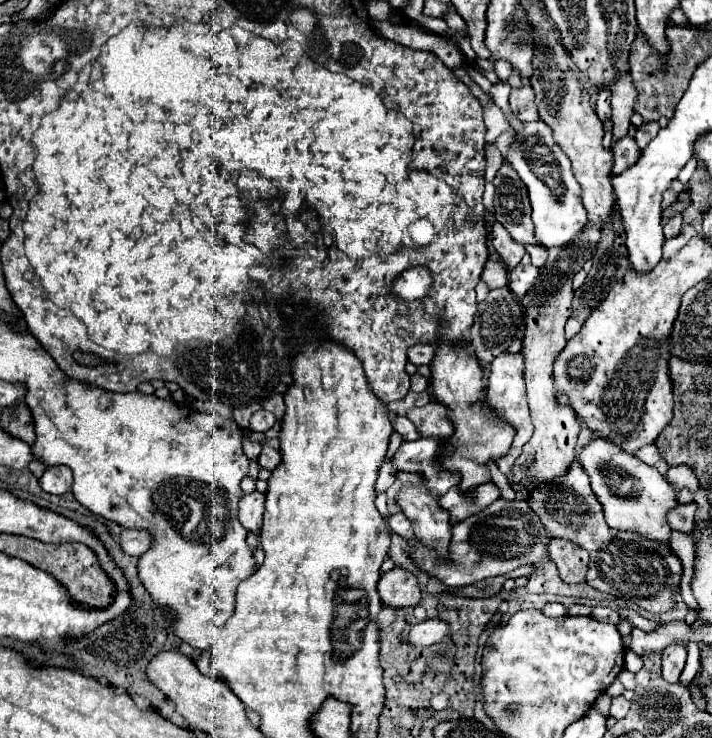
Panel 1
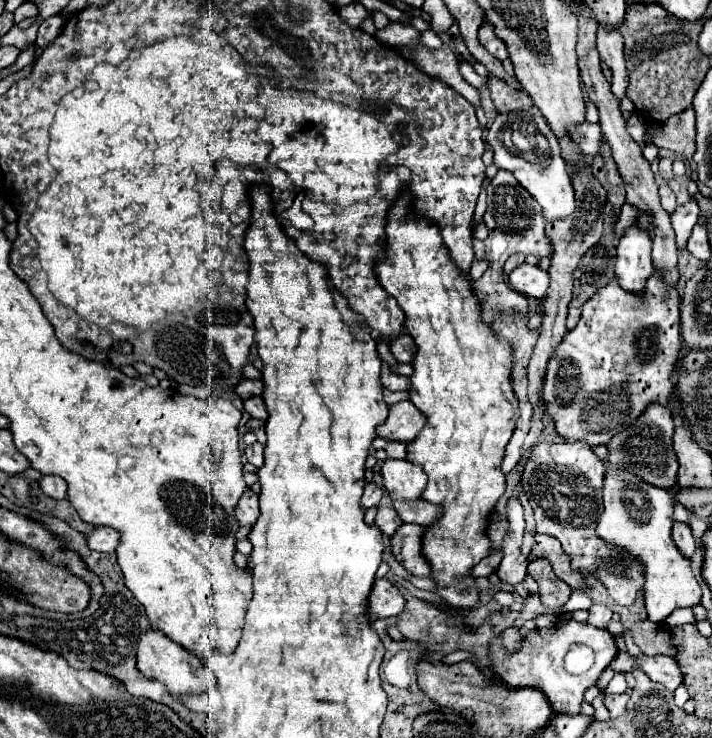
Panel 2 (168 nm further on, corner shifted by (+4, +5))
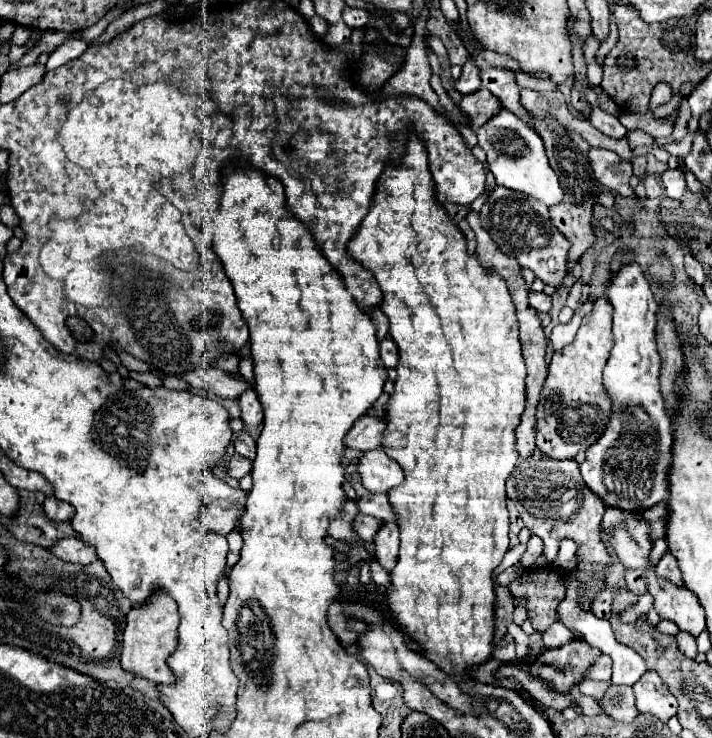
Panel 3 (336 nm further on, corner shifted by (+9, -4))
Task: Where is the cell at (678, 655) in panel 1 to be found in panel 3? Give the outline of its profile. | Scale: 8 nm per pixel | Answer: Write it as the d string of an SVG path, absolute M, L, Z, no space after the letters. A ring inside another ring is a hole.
M647 670L641 680L633 684L633 692L635 706L641 714L651 714L661 722L667 722L677 714L677 700L673 698L673 694L669 694L669 690L655 672Z

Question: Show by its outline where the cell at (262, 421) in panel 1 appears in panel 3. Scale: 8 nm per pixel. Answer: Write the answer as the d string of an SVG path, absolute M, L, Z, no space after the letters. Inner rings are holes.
M247 390L245 394L241 394L239 404L241 404L241 420L247 426L257 426L263 422L263 406L255 390Z

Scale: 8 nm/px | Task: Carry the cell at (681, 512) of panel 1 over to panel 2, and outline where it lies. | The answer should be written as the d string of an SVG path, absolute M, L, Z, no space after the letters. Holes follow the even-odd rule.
M674 521L672 539L674 539L676 547L682 551L684 557L692 557L694 555L694 537L692 537L692 529L690 529L688 523Z

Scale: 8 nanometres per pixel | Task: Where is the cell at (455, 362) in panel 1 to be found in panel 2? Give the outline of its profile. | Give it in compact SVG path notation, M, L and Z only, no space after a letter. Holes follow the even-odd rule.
M406 195L398 197L398 201L394 203L394 209L390 209L388 219L390 219L390 221L388 221L388 225L386 225L386 257L380 259L380 261L376 263L376 273L378 273L378 281L382 283L382 287L398 301L400 309L406 313L406 323L404 323L404 327L406 327L408 335L412 335L412 339L414 339L414 343L416 343L416 357L414 357L414 361L412 361L414 373L412 373L412 377L410 377L410 379L412 379L410 401L428 417L428 423L424 425L422 433L418 433L418 437L416 437L412 443L408 443L408 461L420 465L420 467L424 469L424 473L428 475L428 483L426 483L426 489L424 489L424 493L422 493L422 499L426 499L426 501L430 501L430 503L440 503L440 505L444 505L444 515L442 515L438 521L434 521L434 523L428 527L426 535L424 535L422 553L424 553L424 557L430 561L430 565L434 567L434 577L432 577L432 579L434 579L436 585L438 585L438 595L444 597L444 599L446 599L448 603L452 603L452 605L458 605L458 607L472 607L472 605L478 601L478 591L476 591L476 585L474 585L472 577L468 575L468 571L470 571L480 559L484 559L484 557L488 555L490 541L488 541L488 537L486 537L486 533L484 533L484 529L486 529L486 519L488 519L490 511L494 509L498 497L500 497L500 495L504 493L504 489L506 489L506 477L504 477L504 473L500 471L500 463L502 463L506 445L508 445L508 441L510 441L510 437L512 437L512 431L514 431L514 427L516 427L516 421L518 421L518 417L520 417L520 413L518 413L518 401L516 401L514 391L512 391L512 387L510 387L510 363L512 363L512 359L510 359L510 345L508 345L506 341L496 339L496 335L492 333L492 329L484 325L482 315L480 315L478 301L476 301L476 297L472 295L470 279L468 279L468 277L462 277L460 271L456 269L456 265L452 263L452 259L450 259L450 255L448 255L448 249L444 247L444 243L442 243L442 239L440 239L438 227L436 227L436 225L430 225L426 219L424 219L424 221L418 221L418 219L414 219L414 217L408 217L408 197L406 197Z

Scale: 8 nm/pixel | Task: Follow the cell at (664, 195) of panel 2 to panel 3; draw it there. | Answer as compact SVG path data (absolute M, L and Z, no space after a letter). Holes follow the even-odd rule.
M643 174L643 176L647 176L647 178L643 180L643 186L645 186L647 198L659 198L659 196L663 194L663 188L661 188L661 184L657 182L657 178L651 176L651 174Z

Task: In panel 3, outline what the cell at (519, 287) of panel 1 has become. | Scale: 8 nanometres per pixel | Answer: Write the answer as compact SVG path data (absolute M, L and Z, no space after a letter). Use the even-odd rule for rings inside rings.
M531 292L529 296L529 302L531 306L537 310L537 312L543 312L543 314L549 314L551 312L551 296L547 294L537 294L537 292Z

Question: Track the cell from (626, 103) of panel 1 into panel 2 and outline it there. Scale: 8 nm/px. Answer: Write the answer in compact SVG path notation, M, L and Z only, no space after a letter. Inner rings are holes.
M598 29L598 53L600 61L612 69L612 93L622 99L628 89L628 71L624 61L624 39L618 31Z

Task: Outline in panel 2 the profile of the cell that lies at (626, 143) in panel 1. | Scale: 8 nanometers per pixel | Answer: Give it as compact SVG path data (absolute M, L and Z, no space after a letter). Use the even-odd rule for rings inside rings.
M578 125L570 129L570 135L574 137L574 141L580 145L580 149L588 155L588 157L596 157L600 153L600 147L604 143L604 135L600 125Z

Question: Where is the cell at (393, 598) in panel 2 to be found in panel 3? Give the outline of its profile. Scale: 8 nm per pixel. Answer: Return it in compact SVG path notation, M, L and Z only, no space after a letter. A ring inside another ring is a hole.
M333 602L327 610L327 622L329 628L333 630L333 634L337 636L337 640L345 646L353 644L355 638L361 634L361 630L365 630L365 622L361 620L349 620L347 614L341 610L339 602Z

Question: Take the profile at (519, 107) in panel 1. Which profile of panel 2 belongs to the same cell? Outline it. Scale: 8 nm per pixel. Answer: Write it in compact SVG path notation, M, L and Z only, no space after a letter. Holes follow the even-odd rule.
M494 75L488 77L490 83L488 83L488 89L492 93L492 99L496 103L496 109L500 113L510 113L510 111L524 111L524 109L530 109L534 103L530 101L530 95L520 91L520 89L514 89L510 87L504 79L498 79Z

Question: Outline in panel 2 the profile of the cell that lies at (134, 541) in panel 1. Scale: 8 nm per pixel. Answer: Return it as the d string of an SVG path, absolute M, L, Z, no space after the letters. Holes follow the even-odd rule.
M96 527L94 533L88 535L88 547L102 553L112 553L118 547L118 531L110 527Z

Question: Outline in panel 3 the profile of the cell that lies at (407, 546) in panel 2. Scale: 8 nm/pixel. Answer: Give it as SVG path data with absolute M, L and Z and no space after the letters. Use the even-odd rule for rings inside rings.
M383 522L373 544L375 544L375 556L377 556L379 564L387 572L393 570L393 566L397 562L397 550L399 550L399 532L397 532L395 522Z

